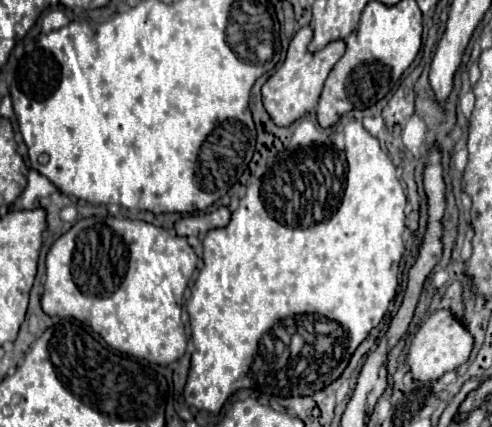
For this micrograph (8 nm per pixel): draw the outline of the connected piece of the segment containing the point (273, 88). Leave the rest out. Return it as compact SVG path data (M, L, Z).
M304 26L302 30L296 32L296 36L290 42L288 54L284 64L278 68L278 72L262 86L262 102L266 112L270 114L272 122L276 126L290 126L304 114L308 114L316 104L322 94L322 86L334 64L342 58L346 52L346 44L342 40L336 40L328 44L326 48L308 54L308 44L310 44L310 26Z

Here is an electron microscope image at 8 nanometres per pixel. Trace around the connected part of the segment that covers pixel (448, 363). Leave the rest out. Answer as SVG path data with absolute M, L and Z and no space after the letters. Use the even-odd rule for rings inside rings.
M442 308L430 314L424 320L424 324L418 328L412 340L412 346L408 350L408 366L414 380L432 382L432 380L438 380L442 374L462 366L470 358L472 348L474 348L474 336L464 328L460 320L456 320L450 308Z

